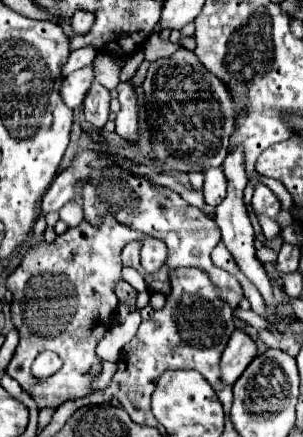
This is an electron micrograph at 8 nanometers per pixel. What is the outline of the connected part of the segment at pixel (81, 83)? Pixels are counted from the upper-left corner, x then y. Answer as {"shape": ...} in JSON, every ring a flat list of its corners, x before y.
{"shape":[[86,65,70,75,64,77,64,83,62,83,62,99,64,103,70,107,70,109,76,109,82,105,86,93,90,91,90,85,96,81,96,71,94,71,94,65]]}

